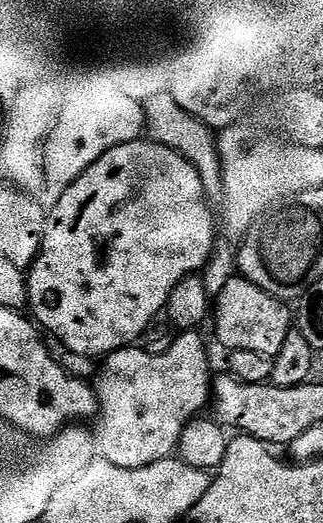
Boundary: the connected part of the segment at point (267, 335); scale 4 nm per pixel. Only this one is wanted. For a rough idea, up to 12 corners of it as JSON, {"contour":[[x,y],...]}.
{"contour":[[230,280],[213,300],[227,350],[275,357],[293,312],[253,282]]}

